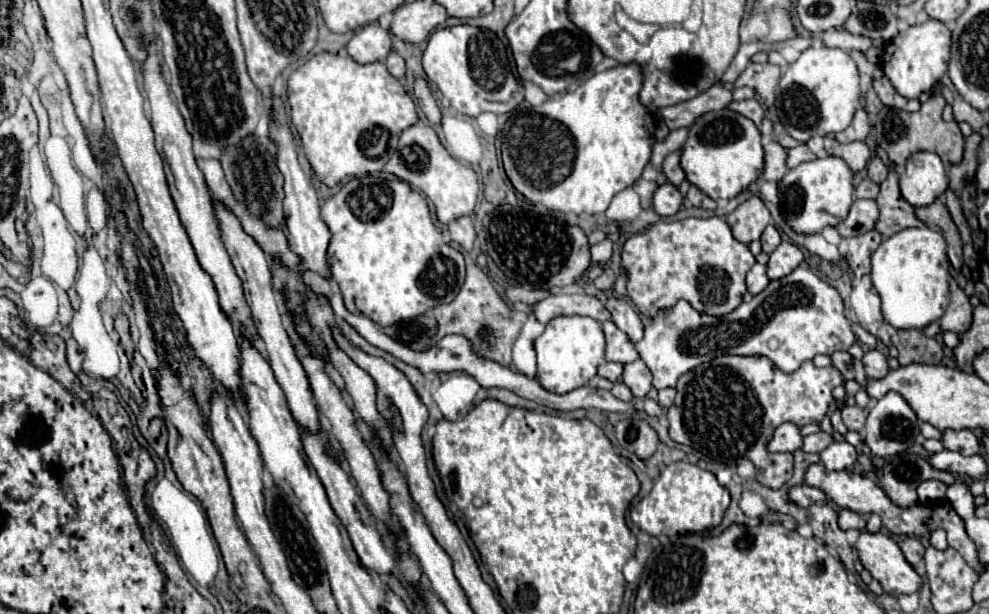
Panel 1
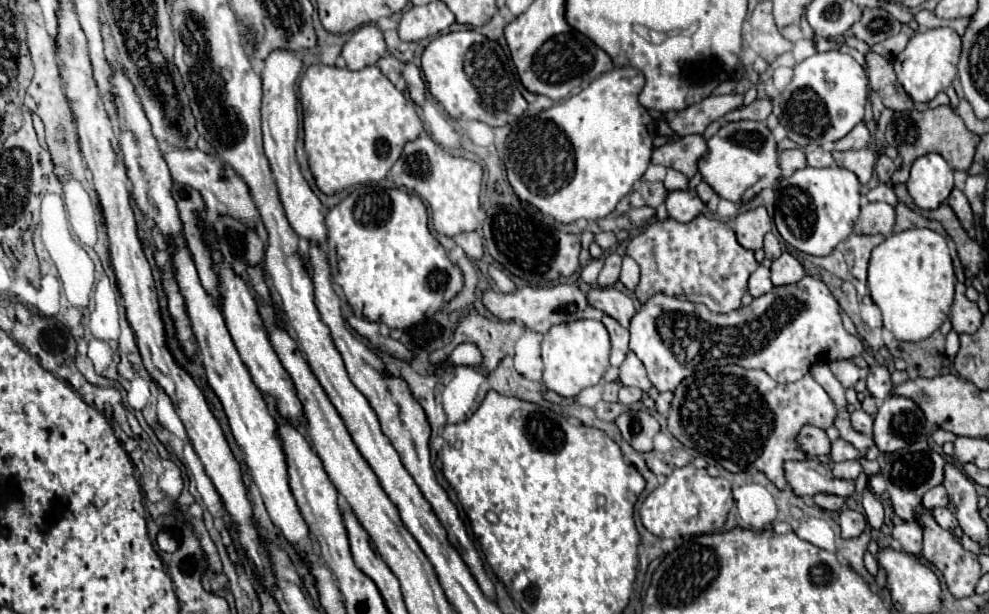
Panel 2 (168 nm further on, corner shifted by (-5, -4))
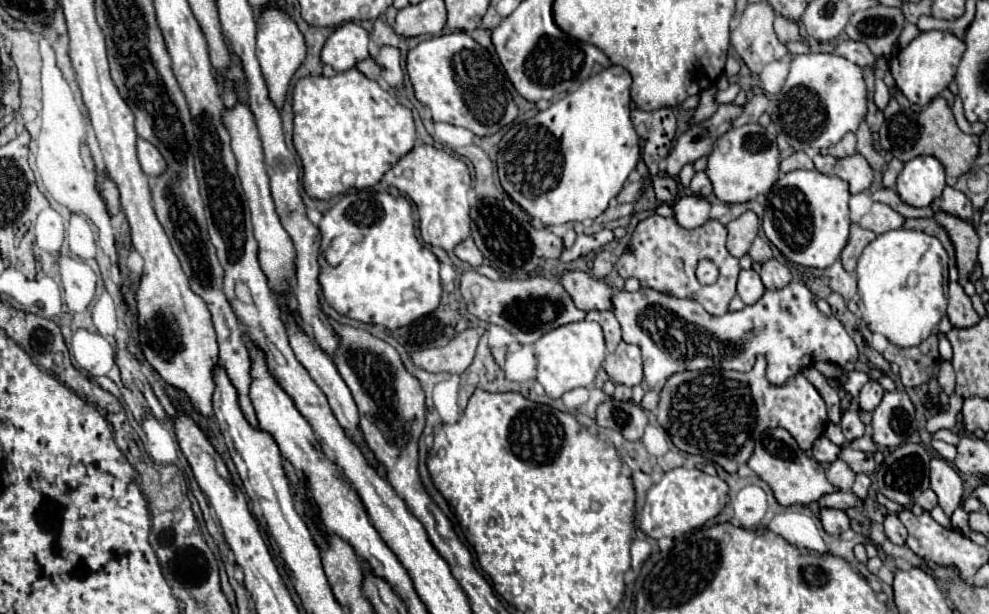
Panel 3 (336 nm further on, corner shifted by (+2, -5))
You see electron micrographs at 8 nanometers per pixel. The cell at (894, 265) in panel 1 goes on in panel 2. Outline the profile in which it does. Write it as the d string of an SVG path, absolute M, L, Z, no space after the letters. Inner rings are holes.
M915 228L915 230L891 234L885 238L883 244L873 248L873 252L871 252L869 292L871 292L873 302L883 312L883 326L887 330L891 330L897 340L919 342L923 338L929 338L935 330L939 330L939 326L949 318L951 304L954 302L955 282L956 277L947 240L933 230Z

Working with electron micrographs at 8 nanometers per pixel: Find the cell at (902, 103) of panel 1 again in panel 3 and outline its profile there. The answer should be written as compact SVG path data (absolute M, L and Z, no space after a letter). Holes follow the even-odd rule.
M838 41L836 47L834 47L834 53L848 59L848 61L852 61L852 63L858 63L860 67L876 65L876 57L860 41Z

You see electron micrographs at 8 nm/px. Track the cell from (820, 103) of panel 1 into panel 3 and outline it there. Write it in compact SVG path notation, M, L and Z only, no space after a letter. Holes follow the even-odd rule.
M832 53L796 55L778 95L782 131L788 135L788 143L794 149L822 149L836 145L850 131L856 133L866 117L866 95L868 91L862 79L862 69L856 63Z

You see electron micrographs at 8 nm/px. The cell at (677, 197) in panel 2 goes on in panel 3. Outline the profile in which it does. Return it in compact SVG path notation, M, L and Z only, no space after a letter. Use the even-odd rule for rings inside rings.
M700 195L680 197L674 203L674 217L684 229L702 227L710 219L710 203Z

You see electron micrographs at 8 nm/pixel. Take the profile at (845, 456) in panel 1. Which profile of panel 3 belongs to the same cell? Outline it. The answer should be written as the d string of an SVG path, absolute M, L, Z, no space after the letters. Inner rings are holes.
M834 461L834 463L830 465L826 477L828 477L828 481L830 481L836 489L840 489L840 491L850 491L856 473L854 473L844 461Z

